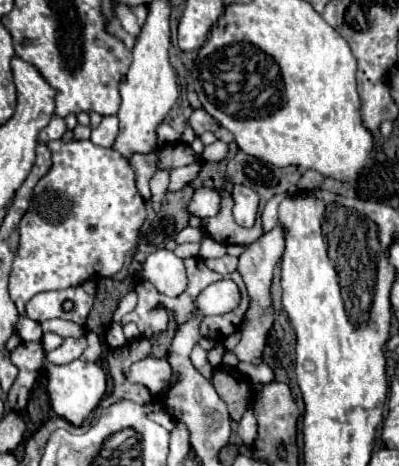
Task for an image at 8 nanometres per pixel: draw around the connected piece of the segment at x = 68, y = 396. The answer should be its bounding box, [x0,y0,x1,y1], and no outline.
[43,353,107,425]

